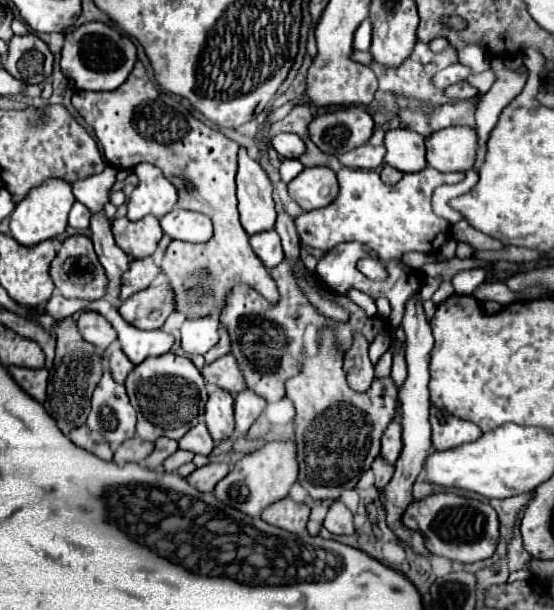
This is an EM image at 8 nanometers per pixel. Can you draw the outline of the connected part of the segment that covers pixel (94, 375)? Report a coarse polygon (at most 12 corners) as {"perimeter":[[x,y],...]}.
{"perimeter":[[74,318],[58,340],[44,408],[64,434],[86,424],[104,350]]}

